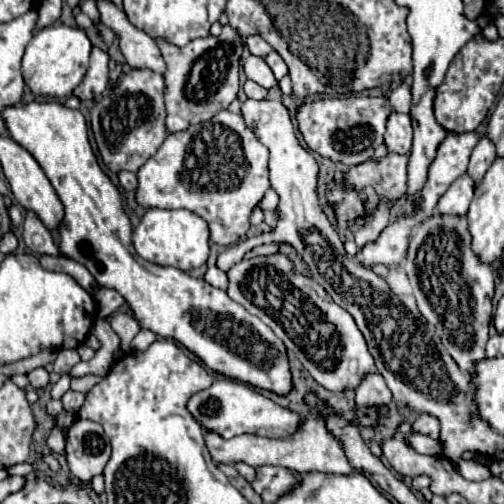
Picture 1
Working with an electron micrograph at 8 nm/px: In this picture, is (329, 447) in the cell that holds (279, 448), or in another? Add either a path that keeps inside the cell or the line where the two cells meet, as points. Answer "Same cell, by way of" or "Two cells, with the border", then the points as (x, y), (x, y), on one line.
Same cell, by way of (304, 445)

